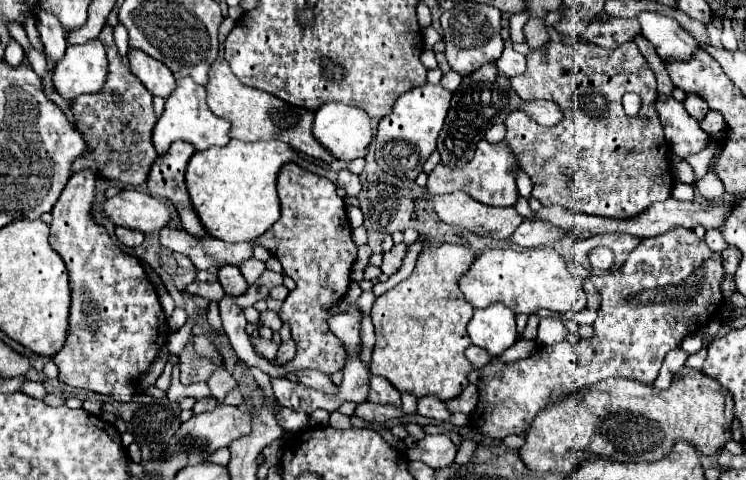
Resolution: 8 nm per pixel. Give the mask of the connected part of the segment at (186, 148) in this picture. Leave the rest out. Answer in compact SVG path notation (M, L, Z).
M176 141L168 149L166 155L160 155L156 159L146 183L152 195L166 197L176 205L182 225L190 235L194 235L196 239L204 239L208 237L208 233L202 221L198 219L198 213L188 197L188 187L186 187L186 177L184 177L188 161L194 155L194 151L196 149L192 145L184 141Z

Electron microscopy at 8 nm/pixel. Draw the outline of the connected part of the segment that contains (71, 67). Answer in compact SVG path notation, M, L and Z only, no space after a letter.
M92 39L66 49L64 59L54 69L54 89L64 99L74 99L82 93L100 93L106 77L106 49L100 45L100 39Z

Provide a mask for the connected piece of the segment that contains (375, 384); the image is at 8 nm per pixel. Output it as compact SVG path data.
M370 373L370 393L368 393L368 401L370 403L392 403L400 407L400 391L388 383L388 379Z

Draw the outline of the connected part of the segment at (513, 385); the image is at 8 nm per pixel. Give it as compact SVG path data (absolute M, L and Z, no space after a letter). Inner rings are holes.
M670 229L658 237L642 239L642 243L630 253L626 263L606 275L590 275L590 281L602 297L602 307L598 309L598 319L594 321L594 335L580 339L578 343L552 343L540 345L528 359L502 365L492 359L484 367L484 377L478 383L480 403L474 411L474 421L480 425L484 435L492 439L504 439L508 435L524 435L524 431L534 421L536 413L552 407L562 397L584 389L596 381L608 377L626 377L640 383L652 383L658 377L664 355L680 347L682 339L696 333L698 325L704 325L708 317L716 315L724 305L720 291L720 281L724 277L720 253L708 251L708 245L696 237L692 229Z

